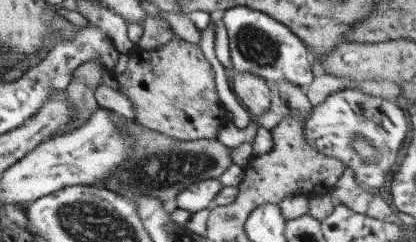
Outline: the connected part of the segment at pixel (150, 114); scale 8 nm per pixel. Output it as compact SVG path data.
M173 36L168 43L156 48L155 52L141 48L136 48L136 51L143 62L151 64L153 76L149 80L132 83L127 80L119 80L119 73L116 74L116 82L119 83L119 87L131 103L134 112L133 121L149 130L160 132L177 140L196 141L215 138L218 128L225 122L224 115L227 111L217 99L213 70L203 57L199 47Z

